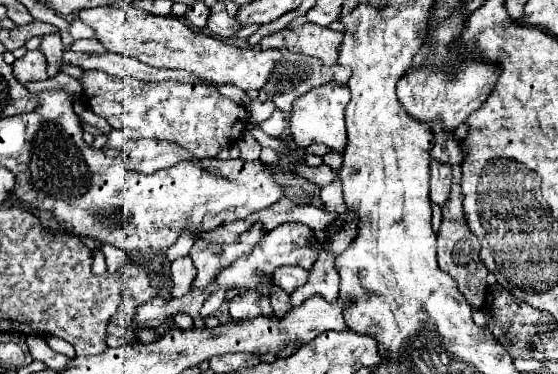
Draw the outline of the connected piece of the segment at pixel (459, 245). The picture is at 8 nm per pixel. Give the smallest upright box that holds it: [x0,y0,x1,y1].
[437,184,487,308]

